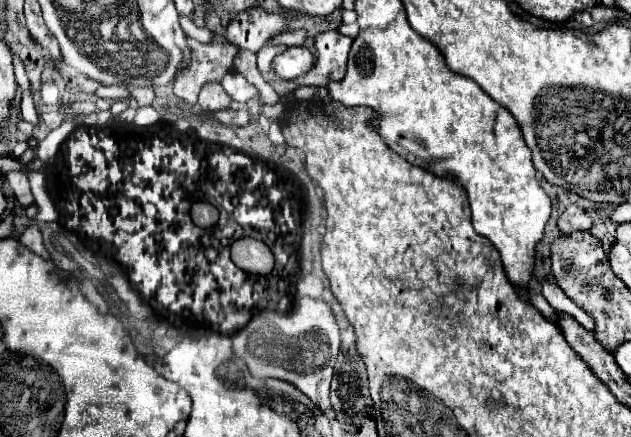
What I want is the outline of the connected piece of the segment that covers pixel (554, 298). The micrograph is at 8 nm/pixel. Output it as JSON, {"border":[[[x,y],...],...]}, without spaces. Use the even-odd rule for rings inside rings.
{"border":[[[544,280],[544,282],[540,282],[540,290],[542,290],[542,294],[544,294],[544,298],[550,302],[550,306],[552,308],[562,308],[562,312],[566,312],[566,314],[570,314],[574,320],[578,320],[578,324],[584,324],[584,328],[592,334],[594,332],[594,322],[592,322],[592,318],[582,310],[582,308],[578,308],[576,304],[572,304],[572,300],[568,298],[568,296],[564,296],[564,292],[556,286],[556,284],[552,284],[550,280]]]}

